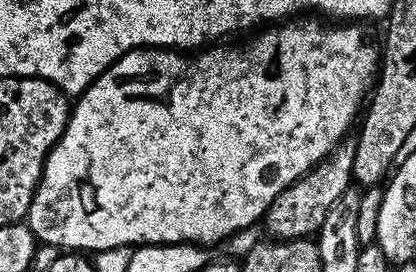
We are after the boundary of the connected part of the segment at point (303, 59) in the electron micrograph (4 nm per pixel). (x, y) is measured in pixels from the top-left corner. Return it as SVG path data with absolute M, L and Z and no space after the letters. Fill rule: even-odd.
M288 18L283 22L273 23L265 32L257 31L252 41L245 46L244 49L231 48L231 43L224 42L219 46L208 46L203 50L197 51L195 54L185 54L180 50L173 50L170 48L135 48L133 52L128 52L125 56L119 56L119 58L112 63L110 67L106 69L102 75L88 85L85 92L79 93L78 99L80 100L71 105L68 114L68 125L66 130L62 134L62 138L58 138L58 142L50 150L50 154L44 160L44 172L40 176L40 181L36 187L36 193L34 198L30 202L30 210L26 217L26 223L28 228L34 235L36 235L37 241L41 245L53 244L56 250L83 250L88 254L95 254L98 252L105 252L107 248L123 248L125 246L139 246L139 245L169 245L169 244L192 244L201 246L213 246L219 242L224 242L228 236L234 235L238 231L244 230L246 227L250 227L252 224L257 223L267 212L268 207L274 202L274 198L278 194L282 194L282 190L286 190L286 186L293 184L298 178L302 178L312 170L315 164L322 162L325 158L336 149L337 144L341 143L349 135L348 132L353 131L354 125L357 123L358 117L361 115L362 109L366 104L366 97L369 95L370 89L373 87L374 81L378 75L378 65L382 59L381 49L372 41L372 36L367 32L367 27L361 26L356 22L344 22L339 26L340 28L327 28L323 24L325 21L320 20L308 20L312 18Z

